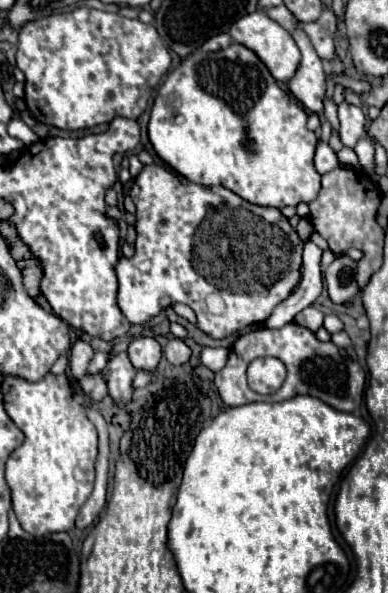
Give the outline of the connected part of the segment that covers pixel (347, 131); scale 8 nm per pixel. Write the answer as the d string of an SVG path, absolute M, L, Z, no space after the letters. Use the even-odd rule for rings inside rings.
M347 102L339 104L339 136L343 146L353 148L359 138L367 132L367 116L361 108L351 106Z

